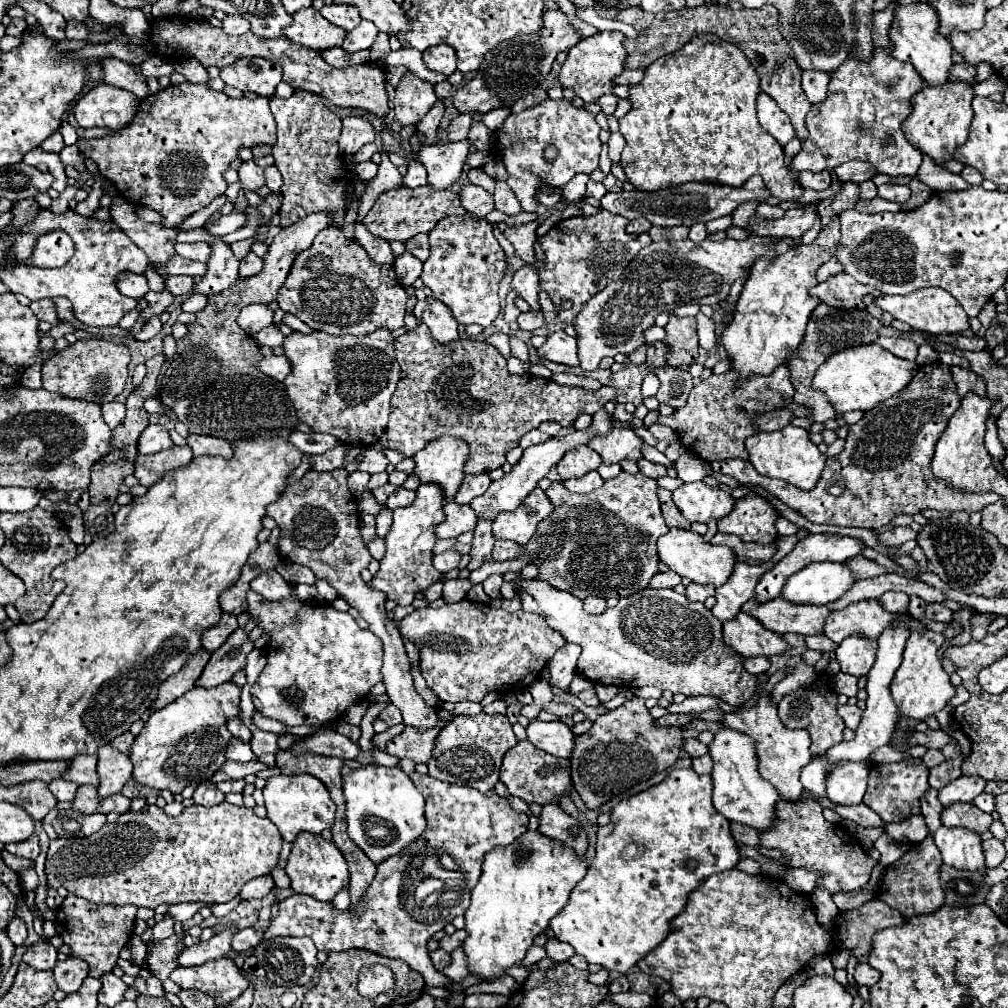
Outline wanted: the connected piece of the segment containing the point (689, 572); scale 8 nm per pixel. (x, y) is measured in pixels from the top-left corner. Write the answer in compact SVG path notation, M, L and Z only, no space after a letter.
M669 529L667 535L663 535L657 541L657 551L659 551L659 559L675 573L679 573L681 577L691 579L693 583L701 583L701 585L715 585L721 587L723 583L727 583L727 579L731 577L737 557L735 551L731 553L729 547L723 545L711 545L705 543L701 535L685 531L685 529Z

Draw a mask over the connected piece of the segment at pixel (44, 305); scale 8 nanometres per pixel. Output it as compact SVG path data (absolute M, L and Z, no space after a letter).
M39 299L39 301L33 301L29 307L31 307L31 311L37 315L37 319L49 321L51 325L57 325L57 323L59 323L57 313L55 313L55 303L53 303L51 299Z

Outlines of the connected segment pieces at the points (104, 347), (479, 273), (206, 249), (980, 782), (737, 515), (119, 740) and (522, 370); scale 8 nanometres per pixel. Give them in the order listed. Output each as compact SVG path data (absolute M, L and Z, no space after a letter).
M81 339L43 363L41 369L43 389L59 393L69 399L107 403L113 401L123 391L127 381L127 367L129 367L127 347L109 343L105 339Z
M473 215L447 217L429 231L429 243L431 255L423 265L423 283L451 309L457 323L489 327L501 311L497 291L505 269L505 251L493 235L493 225Z
M177 243L175 253L185 257L185 259L205 263L205 259L211 257L211 247L209 247L209 243Z
M961 775L959 779L947 783L943 789L939 789L939 801L943 807L949 807L957 801L973 801L977 795L983 793L985 779L981 777L965 777Z
M749 493L735 503L733 511L727 517L717 521L717 531L733 533L743 541L771 543L777 539L775 519L777 513L771 503L755 493Z
M127 731L127 733L119 735L119 737L115 737L115 741L111 741L111 745L113 745L117 751L121 751L121 753L129 753L133 739L135 739L135 737Z
M516 357L507 359L507 369L511 374L524 375L530 373L530 364L522 362Z

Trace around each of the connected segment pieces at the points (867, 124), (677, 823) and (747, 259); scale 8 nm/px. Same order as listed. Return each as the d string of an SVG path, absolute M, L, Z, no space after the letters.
M877 47L873 53L871 63L857 61L855 57L849 57L833 75L829 83L829 95L825 103L811 107L807 115L807 129L809 137L803 141L801 153L793 157L791 167L795 171L825 171L833 169L839 163L859 159L859 161L869 161L877 173L889 175L889 177L913 177L921 165L921 151L915 149L913 143L903 133L903 121L907 119L911 111L911 97L925 87L923 79L919 79L917 71L911 67L911 63L897 61L891 57L889 49Z
M673 769L659 785L655 785L655 787L651 787L647 791L641 791L639 795L633 795L629 799L623 799L611 811L611 823L605 825L605 827L599 827L599 831L597 831L597 857L595 857L593 865L589 867L585 879L581 879L575 885L575 889L571 891L569 903L549 923L549 927L555 933L555 937L559 941L569 943L575 949L577 955L583 955L587 959L587 963L595 963L595 965L601 965L601 967L605 967L609 971L619 971L619 973L627 973L649 951L653 951L669 935L669 931L671 931L671 919L675 919L679 913L683 913L683 909L687 905L687 899L689 899L689 893L693 893L709 875L721 873L721 871L727 871L727 869L733 869L741 861L739 845L735 843L735 839L731 835L731 823L723 815L719 815L715 811L715 807L711 803L711 793L713 793L713 779L711 779L711 775L697 775L693 769Z
M751 233L749 239L745 241L733 241L733 239L709 241L705 239L701 243L693 243L691 239L685 239L685 241L659 241L659 243L651 243L643 247L639 255L627 265L621 279L609 283L603 291L599 291L599 295L593 295L585 303L583 311L577 315L575 329L579 333L579 367L583 371L593 371L599 367L599 361L603 357L615 357L617 353L625 353L625 355L631 353L633 349L645 343L643 331L653 325L657 315L661 313L671 315L675 307L687 305L687 303L717 305L723 299L727 299L731 285L739 277L745 277L757 259L767 257L769 261L773 261L781 253L787 253L789 249L795 249L795 247L797 243L793 239L771 239L771 237L761 237L755 233Z

